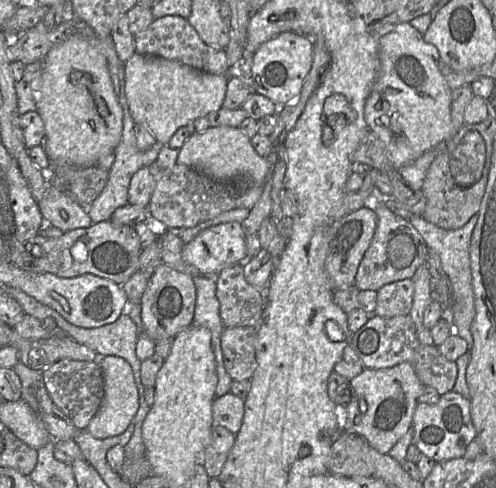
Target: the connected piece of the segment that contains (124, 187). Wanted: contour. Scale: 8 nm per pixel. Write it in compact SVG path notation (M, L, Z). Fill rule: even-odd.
M125 63L119 67L119 104L123 110L123 129L121 140L114 152L114 161L108 171L108 180L101 193L87 206L88 215L92 224L110 219L112 213L119 207L128 203L128 188L132 176L140 168L148 166L155 162L162 144L156 141L149 149L140 151L136 144L134 133L134 121L129 111L129 106L125 95Z

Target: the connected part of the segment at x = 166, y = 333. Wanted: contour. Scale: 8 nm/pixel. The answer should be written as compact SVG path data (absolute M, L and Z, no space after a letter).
M160 264L149 278L143 292L141 304L142 330L154 342L175 337L192 324L196 300L196 289L192 277Z

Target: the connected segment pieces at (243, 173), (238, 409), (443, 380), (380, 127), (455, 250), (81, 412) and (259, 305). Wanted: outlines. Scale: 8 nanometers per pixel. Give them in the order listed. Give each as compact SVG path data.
M210 126L203 132L191 134L179 150L177 164L194 168L216 182L231 184L238 179L246 179L249 184L239 193L236 208L251 210L255 206L270 174L270 164L257 154L239 127Z
M229 392L216 397L212 403L214 426L223 426L236 434L241 428L245 401Z
M408 315L385 318L369 316L365 325L352 334L349 344L360 358L364 368L389 368L402 362L408 362L420 382L426 387L434 388L439 395L452 391L457 378L456 361L448 360L435 345L424 345L420 342L415 325Z
M410 23L376 26L374 37L380 64L377 79L365 102L364 117L369 130L384 143L387 158L397 170L453 135L452 90L439 70L437 48L426 43Z
M479 212L474 214L464 226L458 229L438 227L425 220L422 216L412 215L409 219L409 222L424 239L428 251L436 253L440 258L441 267L446 273L452 287L451 323L454 327L454 333L466 341L469 352L473 346L473 336L469 332L469 327L471 327L475 316L469 247L472 232L478 218Z
M59 360L43 371L43 381L55 405L79 430L85 430L99 410L104 397L104 378L99 362Z
M242 263L222 269L216 276L216 297L219 301L219 311L225 328L238 326L256 326L259 324L264 307L264 291L251 286L244 277Z

